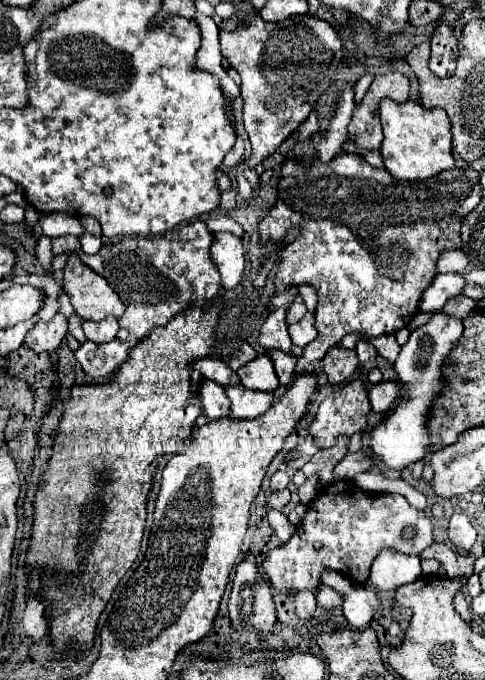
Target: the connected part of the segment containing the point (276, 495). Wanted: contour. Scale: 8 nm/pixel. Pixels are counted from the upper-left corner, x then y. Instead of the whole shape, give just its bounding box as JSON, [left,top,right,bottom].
[268,489,290,511]

